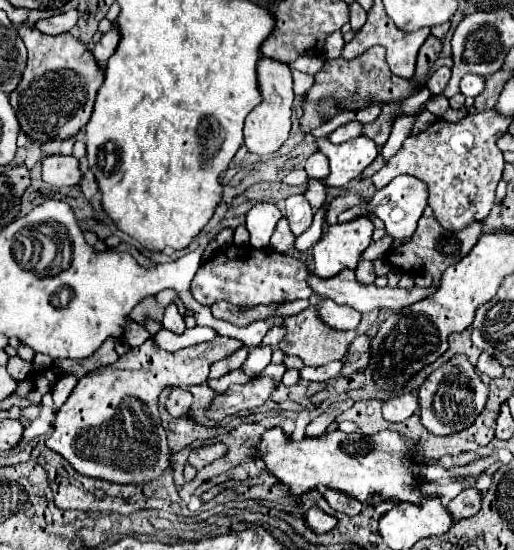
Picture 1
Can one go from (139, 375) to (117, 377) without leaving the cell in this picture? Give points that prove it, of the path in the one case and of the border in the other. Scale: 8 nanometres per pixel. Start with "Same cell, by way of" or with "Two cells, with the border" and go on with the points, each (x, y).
Same cell, by way of (128, 378)

